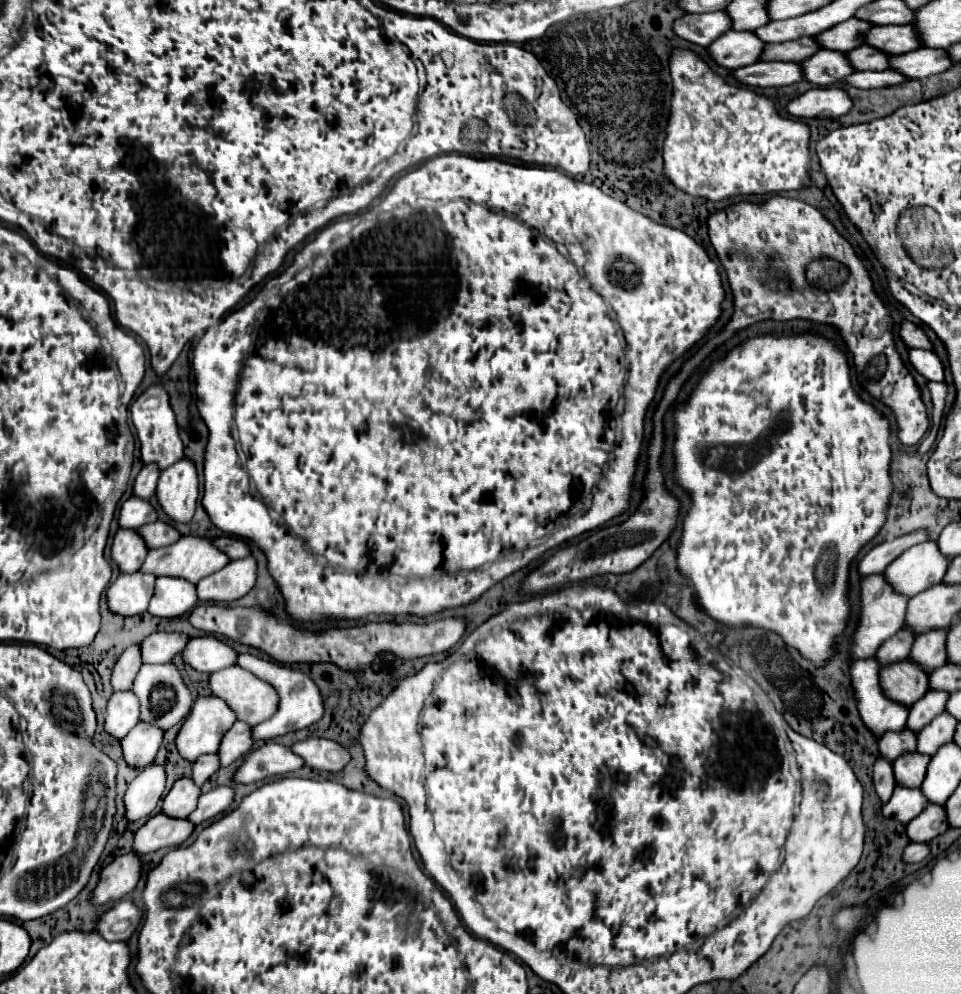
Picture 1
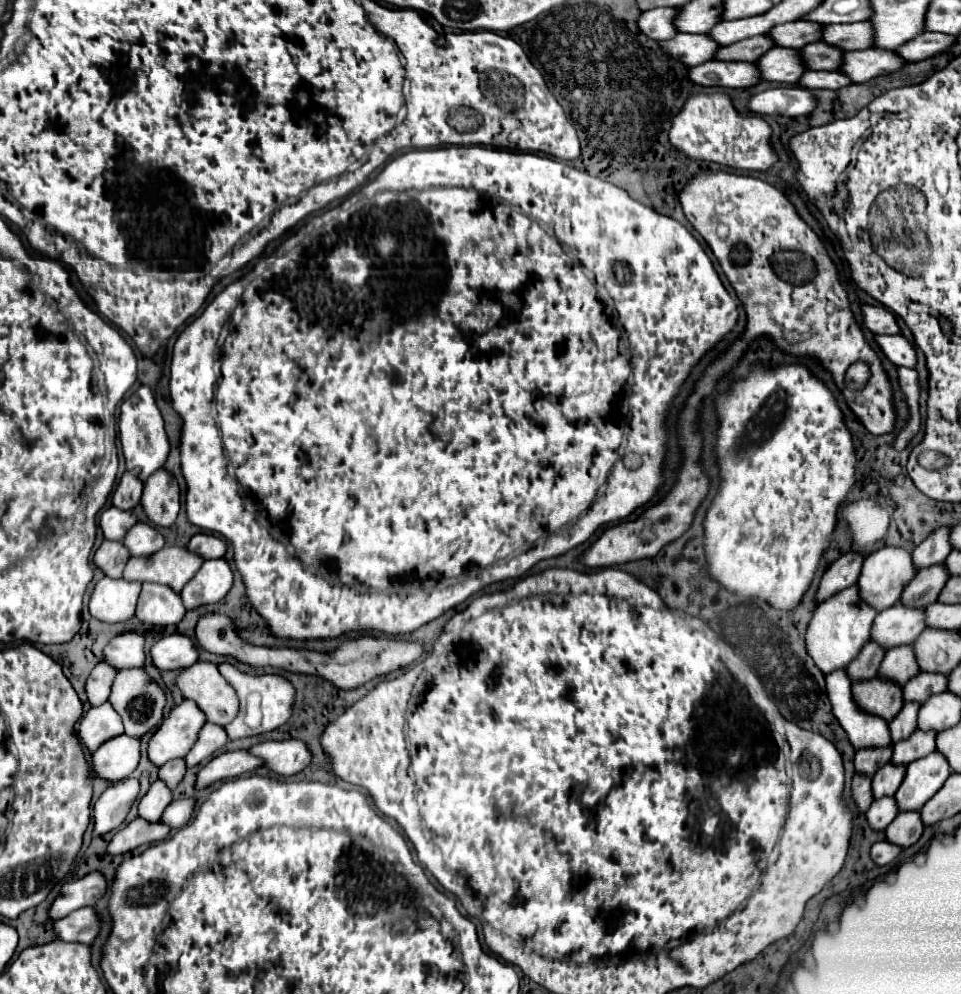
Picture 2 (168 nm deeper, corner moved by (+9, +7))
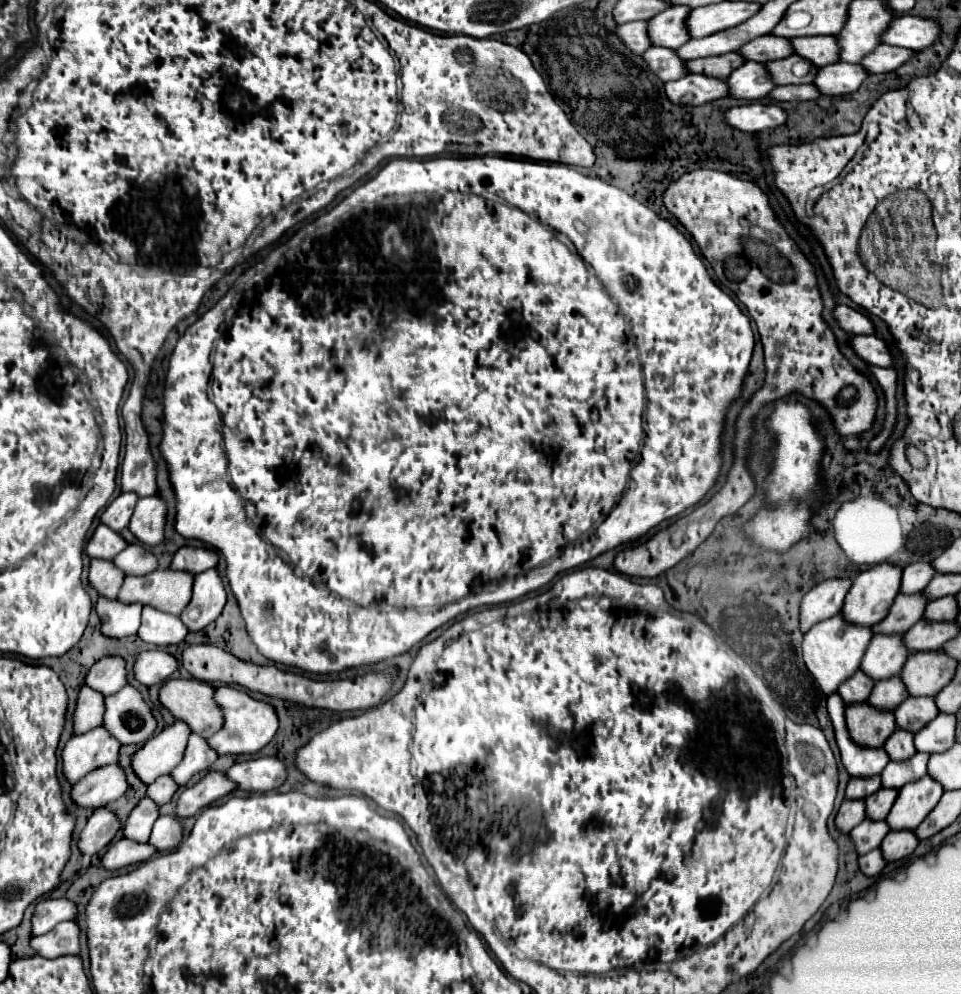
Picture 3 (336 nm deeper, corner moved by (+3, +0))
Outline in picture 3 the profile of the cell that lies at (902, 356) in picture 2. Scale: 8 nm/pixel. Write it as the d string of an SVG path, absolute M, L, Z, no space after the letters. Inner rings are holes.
M853 336L851 346L865 362L869 362L873 366L891 368L895 364L895 356L893 356L889 344L877 336Z

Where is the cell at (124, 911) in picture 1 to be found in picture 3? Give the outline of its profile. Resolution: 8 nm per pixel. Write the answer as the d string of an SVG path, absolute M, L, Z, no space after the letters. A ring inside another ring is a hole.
M61 922L51 932L43 936L33 936L31 946L43 956L43 958L57 958L67 954L79 954L81 928L77 922Z

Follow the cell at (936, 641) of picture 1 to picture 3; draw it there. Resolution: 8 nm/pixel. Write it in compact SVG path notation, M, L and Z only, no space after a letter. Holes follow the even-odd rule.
M899 676L887 678L887 680L879 680L875 682L875 688L869 696L869 702L875 708L885 708L885 710L895 710L905 698L909 698L907 686L903 684L903 680Z

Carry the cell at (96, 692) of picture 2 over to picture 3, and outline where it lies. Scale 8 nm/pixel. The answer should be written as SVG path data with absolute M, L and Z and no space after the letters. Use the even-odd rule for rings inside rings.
M83 686L79 692L75 718L73 718L75 734L83 734L95 726L101 726L103 714L105 714L105 696L97 690L91 690L89 686Z

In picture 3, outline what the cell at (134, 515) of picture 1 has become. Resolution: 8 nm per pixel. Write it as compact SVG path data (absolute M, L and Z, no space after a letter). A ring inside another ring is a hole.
M99 524L97 530L95 530L95 534L93 534L93 538L91 538L89 544L87 544L87 554L89 554L91 558L113 560L113 558L115 558L121 550L125 550L127 546L129 546L127 540L125 540L119 532L111 530L111 528L105 526L105 524Z

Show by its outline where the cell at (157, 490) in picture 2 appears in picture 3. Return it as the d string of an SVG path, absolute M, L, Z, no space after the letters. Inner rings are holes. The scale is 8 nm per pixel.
M147 496L137 502L129 530L145 546L157 546L165 538L167 502L161 496Z

